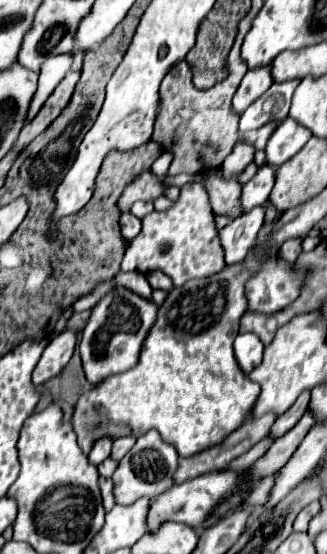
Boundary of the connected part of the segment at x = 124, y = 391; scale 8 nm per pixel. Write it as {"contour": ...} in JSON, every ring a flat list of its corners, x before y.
{"contour":[[246,259,238,265,224,267,212,277,192,279,184,287,170,291,168,299,158,309,158,319,146,337,138,365,122,375,104,379,102,385,90,389,78,399,72,423,78,445,86,455,102,435,110,435,114,439,124,435,140,437,150,429,156,429,166,443,172,443,178,449,180,457,190,457,222,443,232,431,248,421,250,411,254,409,254,403,260,395,260,387,258,383,246,379,232,351,240,317,246,311,242,283,246,283]]}

